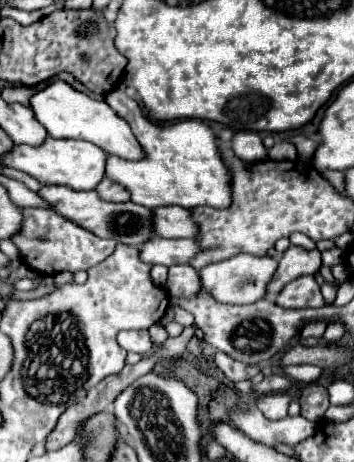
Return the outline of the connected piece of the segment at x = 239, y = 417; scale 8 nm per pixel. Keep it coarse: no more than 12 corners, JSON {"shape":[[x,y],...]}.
{"shape":[[252,406],[228,418],[254,442],[294,446],[314,434],[304,416],[266,420]]}

